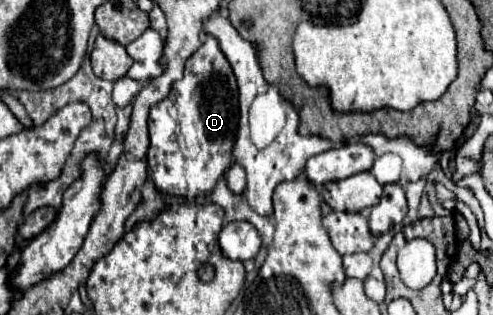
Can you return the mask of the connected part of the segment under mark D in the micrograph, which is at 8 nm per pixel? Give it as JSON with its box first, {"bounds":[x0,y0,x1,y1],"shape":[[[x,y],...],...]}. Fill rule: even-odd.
{"bounds":[147,35,239,199],"shape":[[[205,35],[199,51],[195,51],[193,57],[189,57],[189,61],[185,63],[185,77],[175,85],[171,87],[168,97],[173,103],[169,108],[175,106],[177,111],[177,114],[169,113],[173,119],[177,119],[177,131],[171,137],[171,143],[151,143],[149,131],[147,163],[153,169],[153,183],[159,193],[193,199],[197,195],[209,193],[209,189],[213,189],[219,177],[229,169],[233,161],[233,137],[239,121],[236,78],[213,35]],[[179,83],[187,85],[183,87],[187,91],[179,95],[177,87],[175,95],[175,85]]]}

